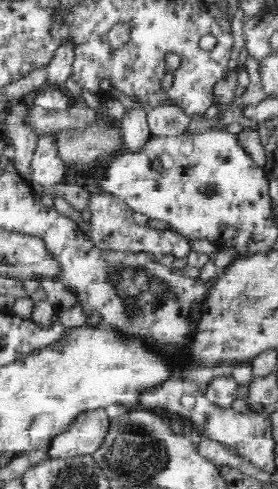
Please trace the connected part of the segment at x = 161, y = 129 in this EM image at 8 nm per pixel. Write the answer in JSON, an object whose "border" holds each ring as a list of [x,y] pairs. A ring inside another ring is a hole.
{"border":[[[165,103],[149,109],[147,121],[151,135],[175,137],[189,129],[191,116],[179,104]]]}

